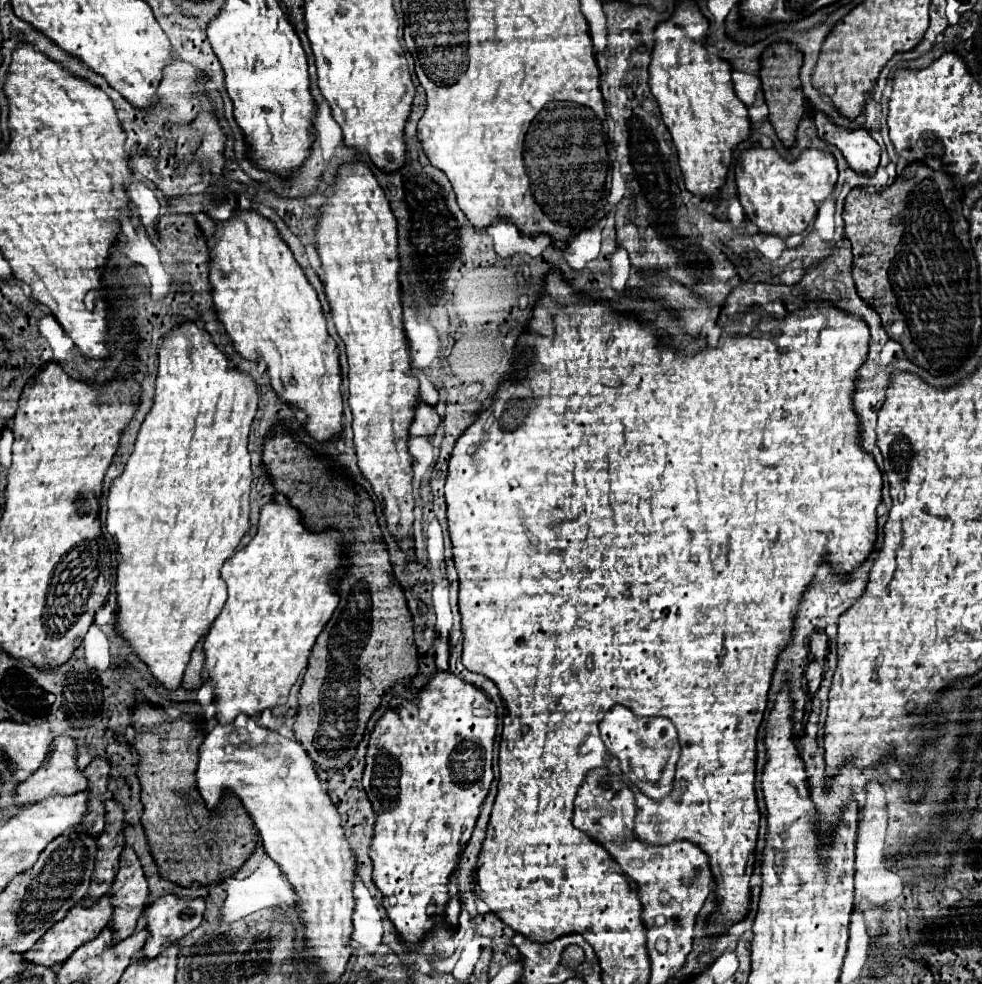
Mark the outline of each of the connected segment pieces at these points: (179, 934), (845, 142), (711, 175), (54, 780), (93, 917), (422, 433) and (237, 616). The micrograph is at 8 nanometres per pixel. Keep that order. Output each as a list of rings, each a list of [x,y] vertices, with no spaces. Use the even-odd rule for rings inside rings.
[[[164,895],[146,909],[148,939],[144,943],[144,959],[158,957],[174,941],[182,939],[202,923],[204,899],[178,899]]]
[[[820,111],[814,113],[814,121],[818,127],[818,137],[830,145],[836,145],[852,171],[856,171],[858,175],[876,173],[880,163],[880,147],[866,129],[856,129],[856,131],[838,129]]]
[[[692,1],[678,3],[674,15],[660,23],[654,31],[656,47],[652,51],[652,65],[650,65],[650,89],[660,105],[662,119],[672,133],[674,145],[678,149],[680,157],[680,169],[684,173],[686,189],[692,195],[700,195],[704,199],[718,203],[718,191],[726,181],[732,153],[734,149],[750,137],[750,119],[746,105],[736,97],[734,85],[730,79],[730,65],[728,61],[720,59],[716,53],[710,53],[704,45],[708,31],[706,17],[698,11],[698,7]]]
[[[60,735],[60,737],[54,737],[46,761],[26,781],[16,785],[14,803],[18,807],[24,807],[36,801],[44,801],[46,797],[52,797],[52,795],[74,795],[78,791],[86,791],[86,787],[88,787],[86,777],[82,775],[82,771],[76,769],[76,743],[74,739]]]
[[[102,897],[102,901],[98,901],[94,907],[88,907],[84,909],[80,903],[68,911],[68,915],[58,921],[52,929],[48,929],[40,939],[38,943],[24,953],[24,959],[28,963],[34,963],[34,965],[44,965],[44,967],[54,967],[54,965],[62,965],[80,945],[92,941],[104,927],[108,927],[110,923],[110,917],[112,917],[112,903],[110,903],[110,897]]]
[[[420,403],[416,409],[416,417],[410,427],[410,433],[416,437],[432,437],[436,433],[438,423],[440,423],[440,417],[438,417],[436,409]]]
[[[272,501],[264,505],[254,539],[244,549],[236,551],[222,567],[228,601],[204,641],[206,679],[214,681],[216,721],[220,725],[234,723],[240,713],[258,717],[262,711],[276,709],[288,701],[290,687],[308,667],[310,651],[338,607],[334,575],[340,571],[342,559],[338,531],[328,529],[324,533],[312,533],[302,525],[300,513],[290,503]]]

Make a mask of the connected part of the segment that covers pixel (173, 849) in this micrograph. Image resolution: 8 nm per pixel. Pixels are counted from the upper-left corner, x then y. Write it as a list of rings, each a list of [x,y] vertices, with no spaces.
[[[144,699],[136,705],[132,723],[136,729],[134,747],[140,753],[138,779],[142,785],[144,805],[142,825],[160,875],[180,887],[192,887],[194,883],[214,885],[228,879],[254,853],[258,831],[236,797],[226,795],[220,805],[224,811],[214,813],[206,809],[202,797],[198,795],[194,767],[204,735],[190,731],[200,731],[202,723],[186,717],[172,721],[160,707],[152,707]]]

